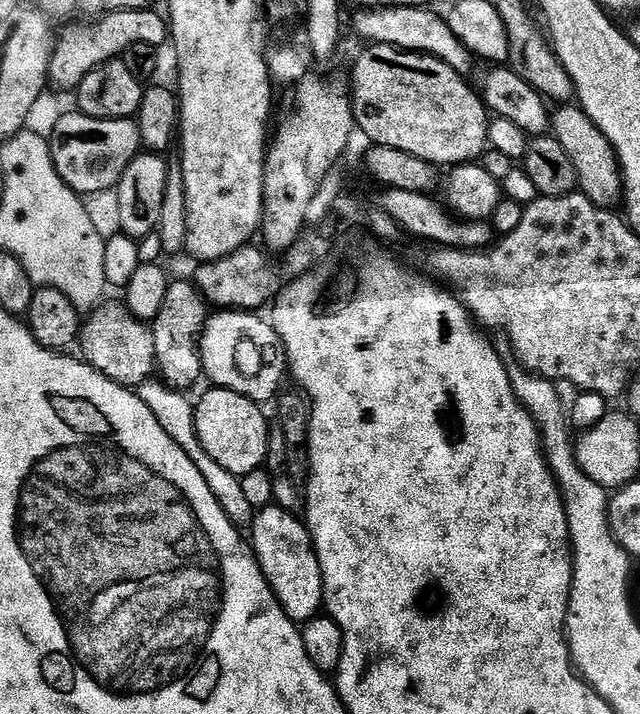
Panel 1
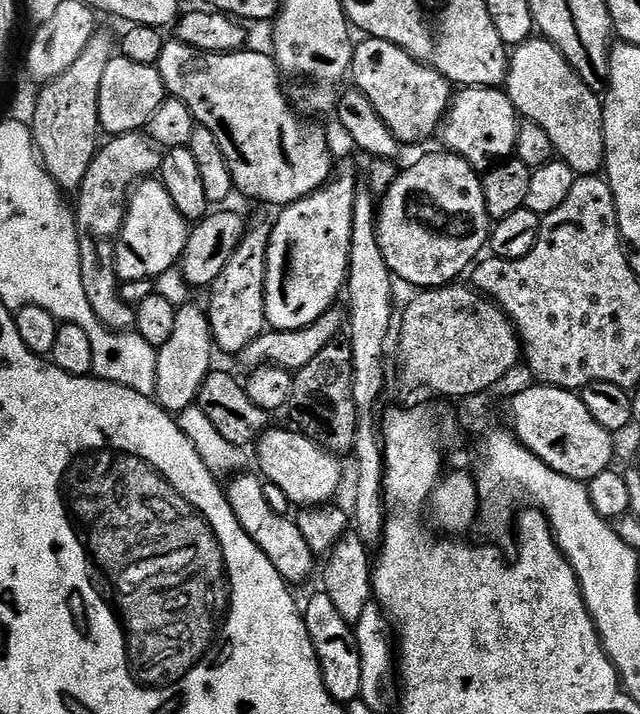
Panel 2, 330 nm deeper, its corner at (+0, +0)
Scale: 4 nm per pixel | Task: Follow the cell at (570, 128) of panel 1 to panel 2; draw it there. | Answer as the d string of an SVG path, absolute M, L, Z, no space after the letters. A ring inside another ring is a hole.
M529 38L511 49L506 75L506 91L525 121L542 126L552 143L552 151L565 160L577 174L596 174L604 167L604 106L597 89L586 82L566 62L564 55L550 41Z

